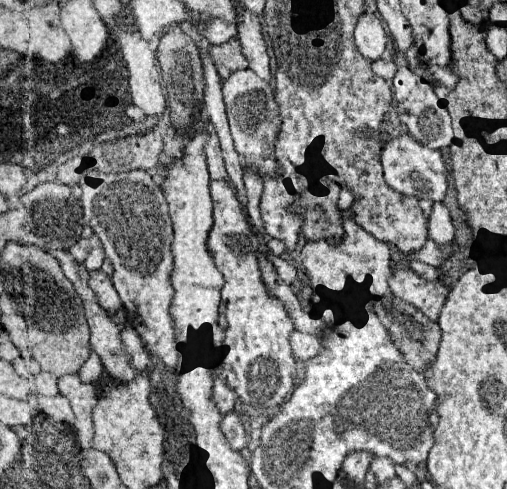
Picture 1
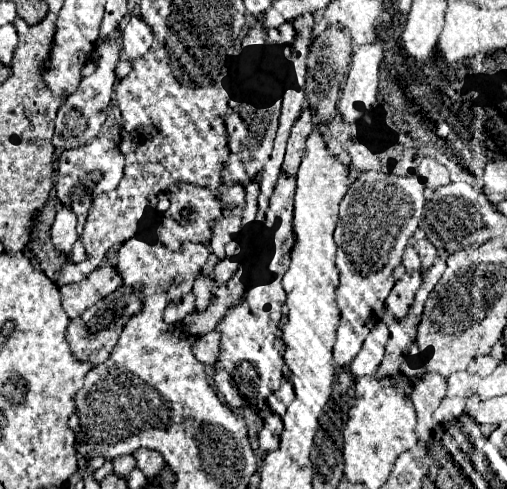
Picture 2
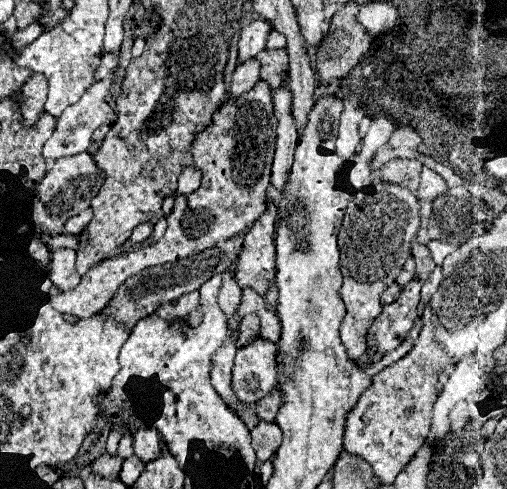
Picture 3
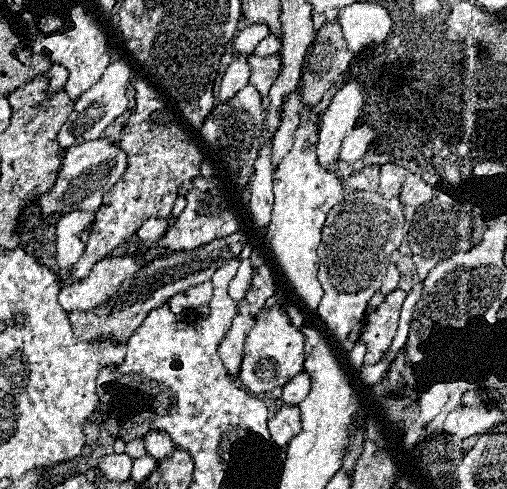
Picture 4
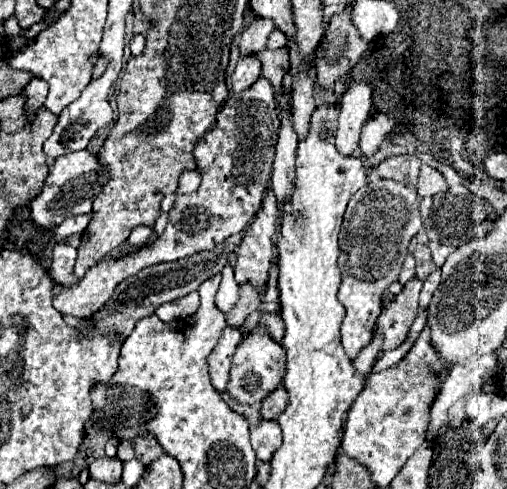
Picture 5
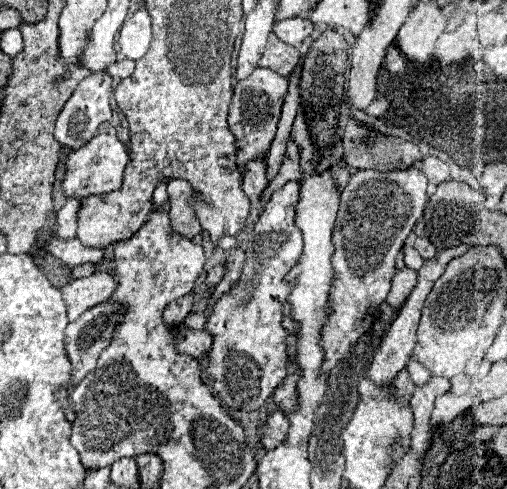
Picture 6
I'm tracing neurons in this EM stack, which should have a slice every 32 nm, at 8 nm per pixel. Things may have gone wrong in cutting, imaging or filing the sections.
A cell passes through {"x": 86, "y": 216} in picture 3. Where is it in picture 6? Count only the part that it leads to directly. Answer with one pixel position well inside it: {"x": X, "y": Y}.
{"x": 66, "y": 229}

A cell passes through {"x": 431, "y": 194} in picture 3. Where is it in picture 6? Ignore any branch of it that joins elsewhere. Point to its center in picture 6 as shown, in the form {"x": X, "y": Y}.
{"x": 438, "y": 172}

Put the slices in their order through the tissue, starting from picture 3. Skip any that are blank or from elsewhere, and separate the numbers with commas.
3, 5, 4, 2, 1, 6

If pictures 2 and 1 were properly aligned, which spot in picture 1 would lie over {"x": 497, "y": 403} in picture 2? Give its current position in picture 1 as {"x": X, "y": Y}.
{"x": 9, "y": 403}

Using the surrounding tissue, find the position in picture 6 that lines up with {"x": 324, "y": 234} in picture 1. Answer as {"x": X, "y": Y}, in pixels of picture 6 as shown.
{"x": 182, "y": 234}

